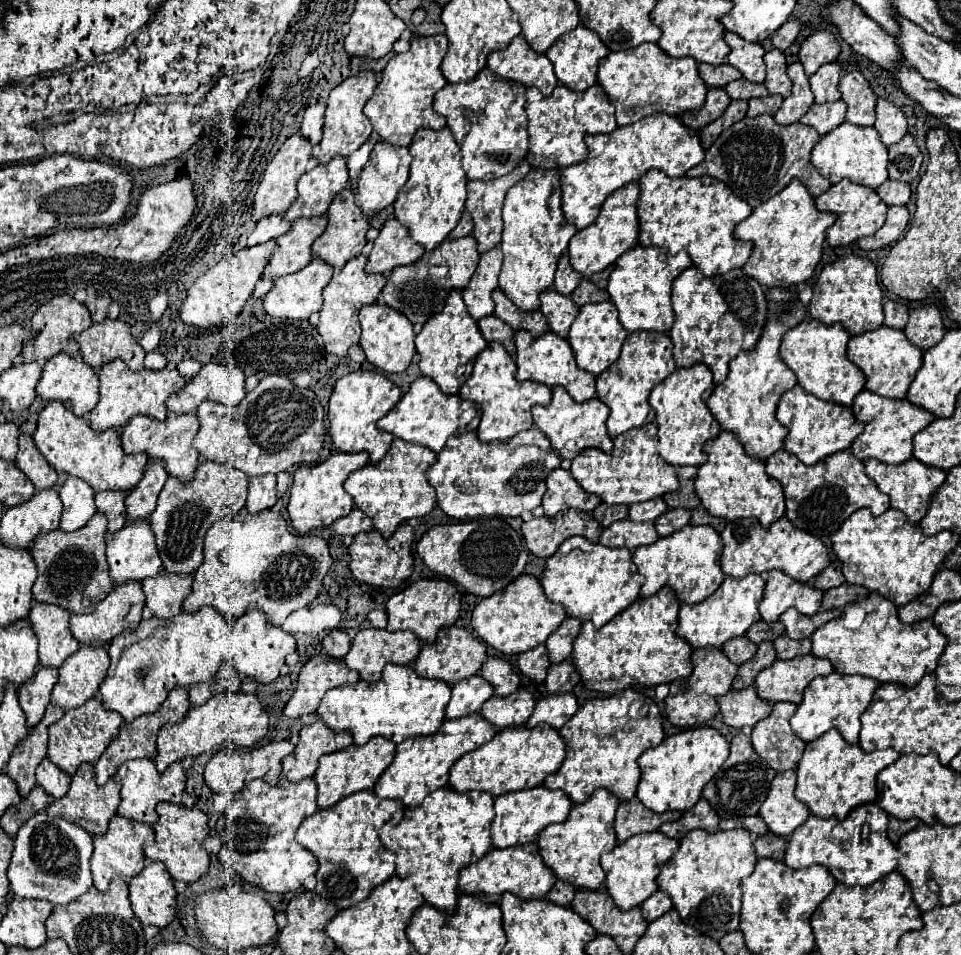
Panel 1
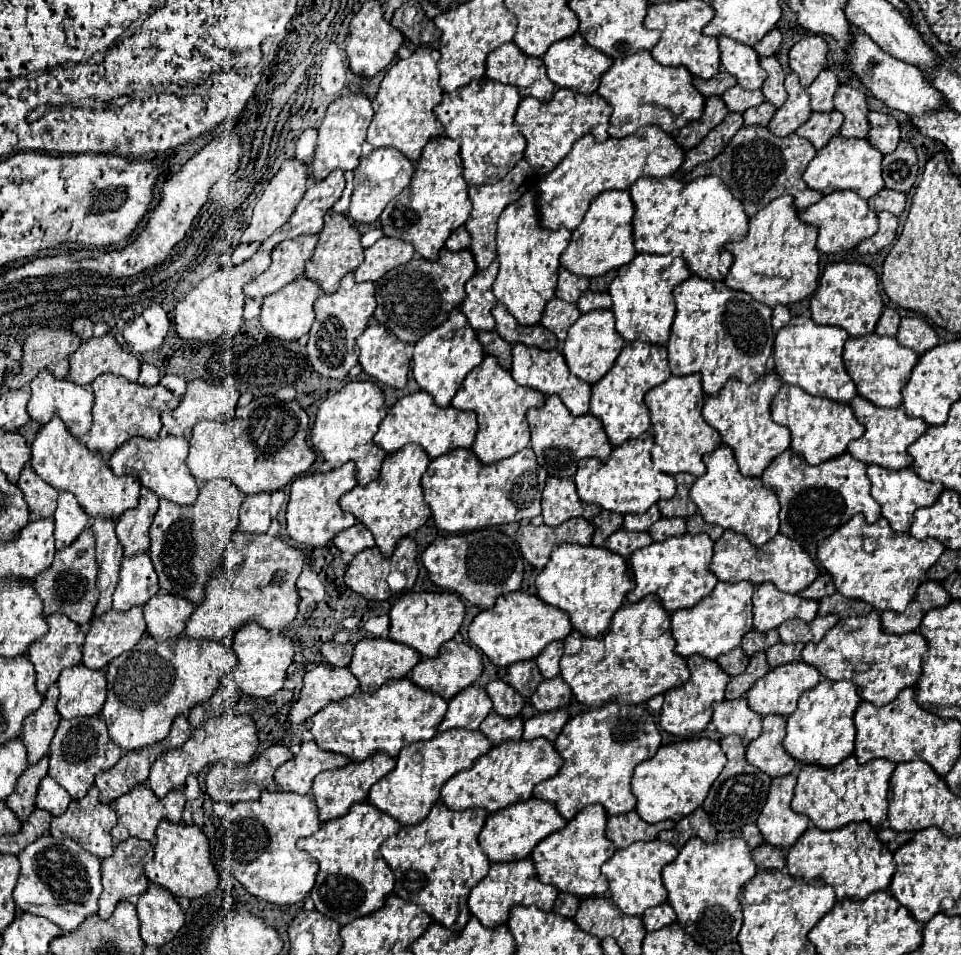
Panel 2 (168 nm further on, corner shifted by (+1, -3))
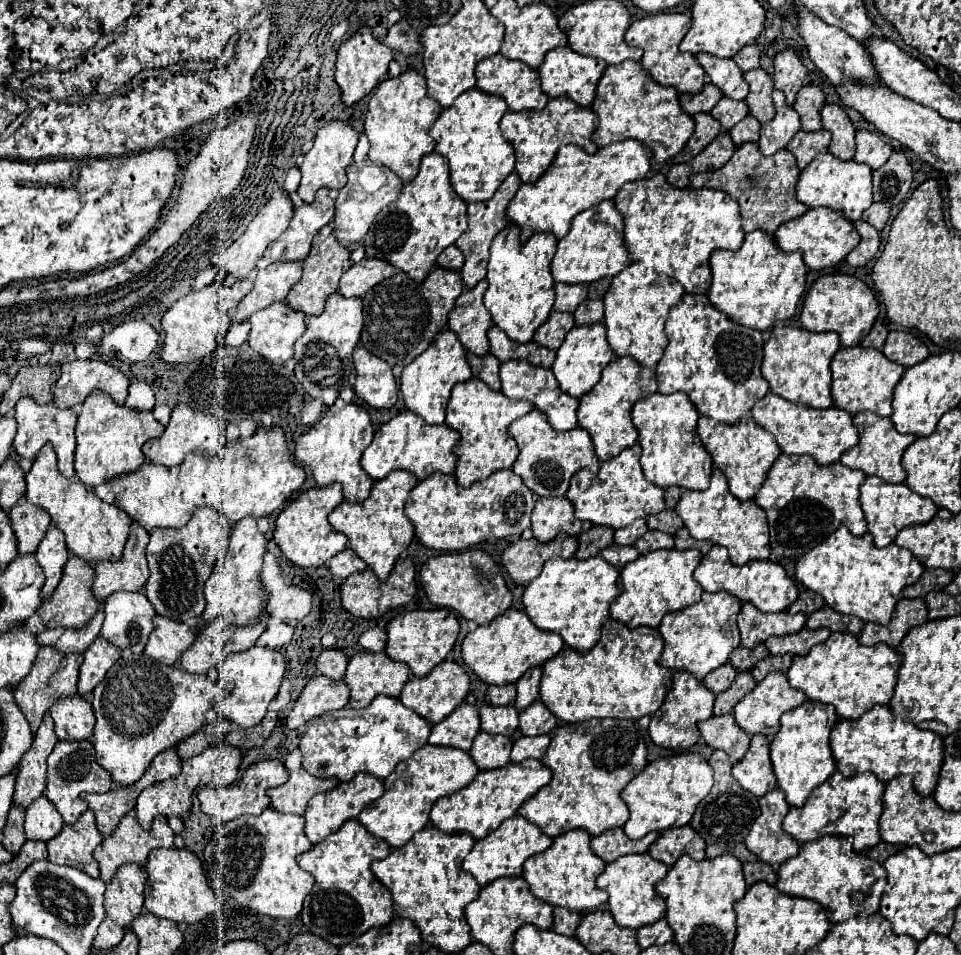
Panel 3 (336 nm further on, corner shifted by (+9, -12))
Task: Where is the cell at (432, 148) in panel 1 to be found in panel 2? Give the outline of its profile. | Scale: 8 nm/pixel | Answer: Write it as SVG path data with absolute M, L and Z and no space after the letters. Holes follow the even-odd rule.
M434 137L426 145L424 163L420 161L410 185L382 211L380 221L386 235L412 243L424 259L436 261L448 235L468 221L470 211L472 203L468 199L468 183L462 177L460 147L450 137Z

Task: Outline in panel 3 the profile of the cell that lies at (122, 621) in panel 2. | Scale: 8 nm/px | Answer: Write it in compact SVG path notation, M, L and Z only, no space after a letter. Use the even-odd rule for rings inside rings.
M96 638L84 652L84 664L80 666L78 678L78 694L80 696L90 694L92 688L104 680L106 672L120 658L120 654L122 654L120 648L112 646L108 640Z

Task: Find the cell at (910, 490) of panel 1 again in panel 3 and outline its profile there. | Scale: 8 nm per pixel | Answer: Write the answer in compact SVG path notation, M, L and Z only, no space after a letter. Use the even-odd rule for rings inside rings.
M878 476L866 478L866 482L860 488L860 492L862 492L860 502L862 502L864 518L868 522L868 532L874 536L874 544L878 548L892 544L896 534L902 528L912 526L912 524L926 524L938 512L938 508L934 504L930 504L930 500L918 496L906 484L888 484L888 482L876 482L876 480L878 480Z

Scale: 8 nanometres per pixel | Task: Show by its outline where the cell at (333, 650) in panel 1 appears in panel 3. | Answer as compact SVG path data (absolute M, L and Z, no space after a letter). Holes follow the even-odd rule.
M322 650L322 654L316 660L316 668L320 674L332 678L332 680L340 680L346 674L346 666L348 666L348 658L344 652L340 650Z

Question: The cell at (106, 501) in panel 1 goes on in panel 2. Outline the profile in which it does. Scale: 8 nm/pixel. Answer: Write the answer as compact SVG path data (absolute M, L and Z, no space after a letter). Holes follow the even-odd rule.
M94 519L92 531L96 537L96 561L98 561L96 587L100 591L100 597L94 607L94 615L98 617L112 607L112 591L118 583L118 571L124 551L116 537L116 523L110 523L110 519Z

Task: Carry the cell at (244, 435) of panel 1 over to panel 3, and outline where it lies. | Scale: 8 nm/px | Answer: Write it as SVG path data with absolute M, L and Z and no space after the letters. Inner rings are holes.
M278 426L268 428L268 430L260 428L254 436L246 438L246 440L236 440L232 444L226 444L224 450L214 458L190 454L190 456L186 456L186 460L182 462L182 466L178 470L182 500L190 506L212 506L212 508L216 508L222 516L226 516L226 522L230 526L234 526L244 516L260 518L260 516L270 516L276 510L282 510L282 506L286 502L290 502L292 496L300 490L300 486L304 484L304 478L306 478L304 468L298 466L294 462L294 458L290 456L290 452L286 448L284 430L278 428Z

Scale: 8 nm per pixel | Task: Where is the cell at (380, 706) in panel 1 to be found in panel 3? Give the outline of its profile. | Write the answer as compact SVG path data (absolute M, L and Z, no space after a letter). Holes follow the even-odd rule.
M376 696L374 702L360 710L360 716L370 722L370 730L364 736L346 736L334 716L314 718L310 724L306 724L306 730L300 738L300 752L302 752L302 768L310 772L316 778L338 778L340 782L350 782L358 772L368 772L380 780L384 780L398 762L410 758L418 748L422 748L430 736L430 722L426 722L422 716L414 714L414 710L408 710L398 698L388 696Z

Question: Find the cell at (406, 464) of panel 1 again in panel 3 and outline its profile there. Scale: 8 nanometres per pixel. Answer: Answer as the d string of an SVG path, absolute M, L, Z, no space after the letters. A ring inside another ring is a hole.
M390 472L390 476L374 482L372 492L364 502L342 502L330 514L332 528L348 538L348 546L356 552L356 556L360 556L366 562L366 566L380 580L386 580L390 576L398 556L410 546L414 538L414 528L410 520L404 516L404 502L416 484L418 480L416 476L410 476L410 472Z

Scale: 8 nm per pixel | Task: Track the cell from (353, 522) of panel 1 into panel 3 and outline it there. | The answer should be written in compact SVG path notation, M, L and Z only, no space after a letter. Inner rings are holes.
M346 548L346 550L342 550L340 554L336 554L330 562L328 562L328 570L330 570L330 574L338 580L338 582L344 582L350 574L354 574L354 572L364 572L368 566L350 550L350 548Z

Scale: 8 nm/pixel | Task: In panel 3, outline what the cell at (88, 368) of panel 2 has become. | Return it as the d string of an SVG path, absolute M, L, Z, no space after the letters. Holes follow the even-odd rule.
M74 360L70 364L62 364L60 378L52 388L52 394L58 408L72 408L74 404L84 402L92 390L110 394L110 398L122 406L128 396L128 386L130 382L120 370L100 360Z

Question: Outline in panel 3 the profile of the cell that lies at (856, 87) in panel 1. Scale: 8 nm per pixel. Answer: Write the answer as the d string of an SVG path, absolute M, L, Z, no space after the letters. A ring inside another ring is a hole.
M826 104L822 108L822 126L824 126L824 130L828 130L832 134L832 142L830 142L828 150L840 160L854 158L854 152L856 152L854 132L856 130L840 106Z

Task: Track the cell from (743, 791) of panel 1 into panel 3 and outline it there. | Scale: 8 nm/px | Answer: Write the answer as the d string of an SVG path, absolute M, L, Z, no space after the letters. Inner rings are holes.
M714 750L714 754L710 756L710 766L714 770L714 786L710 790L710 794L698 804L690 826L706 840L706 844L716 844L716 842L724 842L724 844L738 844L744 842L750 826L754 824L754 820L758 818L758 798L750 792L746 792L738 782L734 782L730 770L732 764L728 762L726 752L722 750Z

